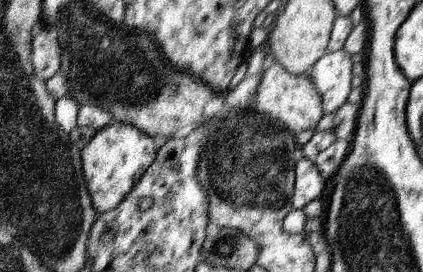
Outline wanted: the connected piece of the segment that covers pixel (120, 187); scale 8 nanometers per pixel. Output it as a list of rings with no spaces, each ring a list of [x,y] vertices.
[[[111,122],[98,130],[82,149],[85,180],[96,212],[106,213],[119,207],[155,162],[158,152],[151,136],[136,126]]]

